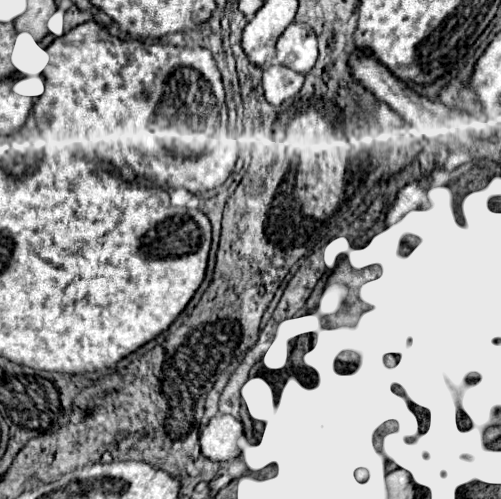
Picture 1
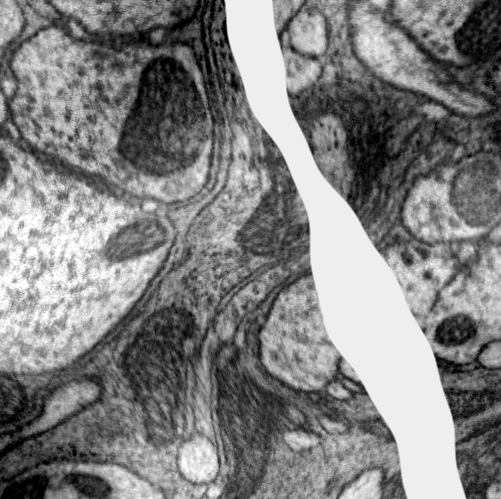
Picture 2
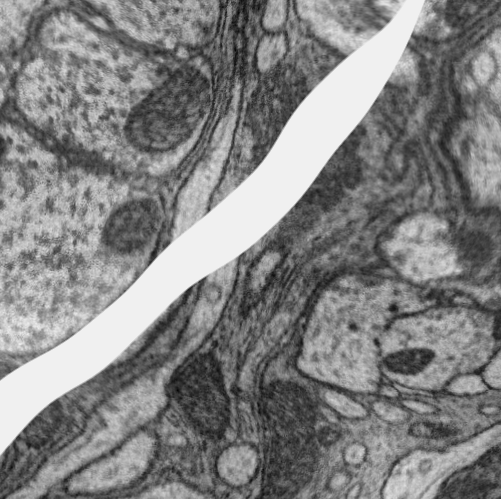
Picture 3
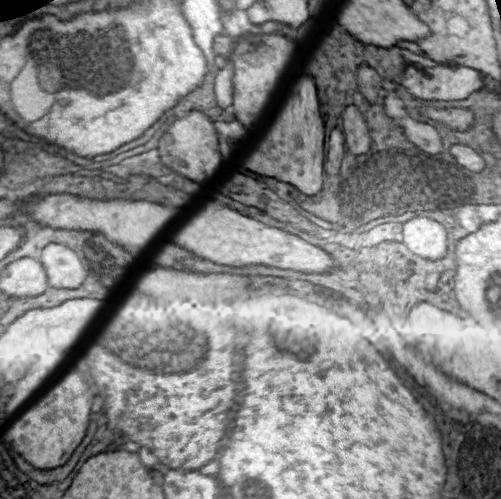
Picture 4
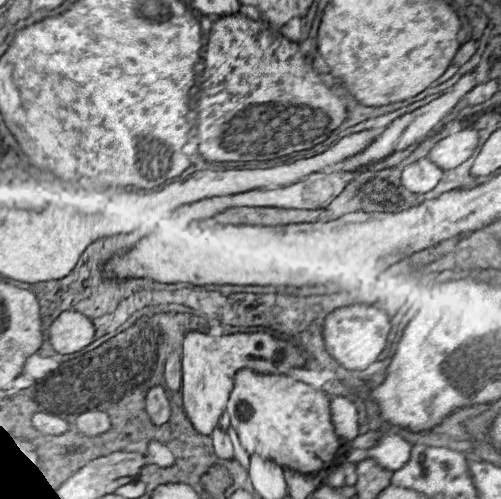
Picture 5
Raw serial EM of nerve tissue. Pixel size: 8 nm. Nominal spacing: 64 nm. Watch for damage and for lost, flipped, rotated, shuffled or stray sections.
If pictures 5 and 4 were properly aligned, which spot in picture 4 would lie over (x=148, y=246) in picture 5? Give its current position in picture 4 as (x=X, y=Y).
(x=327, y=274)

